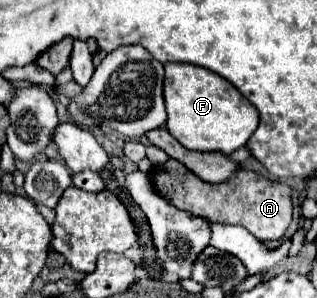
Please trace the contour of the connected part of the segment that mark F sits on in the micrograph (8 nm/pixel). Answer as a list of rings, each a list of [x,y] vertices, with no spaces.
[[[165,64],[165,104],[167,104],[167,130],[189,150],[199,152],[225,152],[231,154],[239,146],[247,144],[251,134],[259,126],[257,108],[225,78],[219,74],[193,66],[193,64]]]

